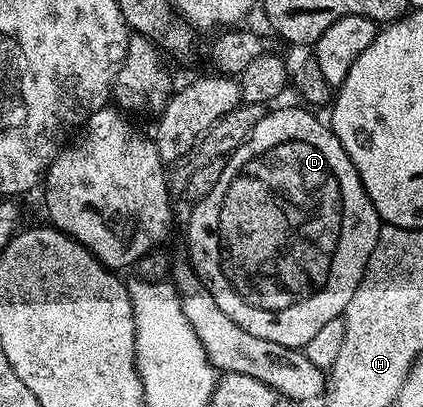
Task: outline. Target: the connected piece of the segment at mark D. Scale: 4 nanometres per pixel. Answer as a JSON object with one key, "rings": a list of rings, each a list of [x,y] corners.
{"rings":[[[302,105],[297,106],[282,107],[279,111],[267,110],[263,114],[261,121],[252,129],[251,135],[223,162],[220,181],[216,181],[212,193],[193,204],[190,228],[186,231],[186,239],[190,242],[188,262],[197,273],[199,281],[208,289],[208,293],[212,293],[216,305],[220,305],[220,309],[224,309],[224,313],[228,313],[228,317],[232,317],[232,321],[240,325],[240,329],[252,333],[252,337],[274,341],[276,345],[291,349],[305,348],[312,341],[312,337],[316,337],[316,333],[320,333],[320,329],[328,325],[328,321],[339,318],[345,312],[348,301],[352,301],[352,293],[356,293],[356,285],[360,285],[364,277],[368,257],[372,257],[372,249],[376,249],[380,229],[384,226],[368,193],[362,187],[358,170],[352,165],[348,153],[340,145],[333,130],[323,120],[322,124],[314,116],[317,114],[313,110]]]}

